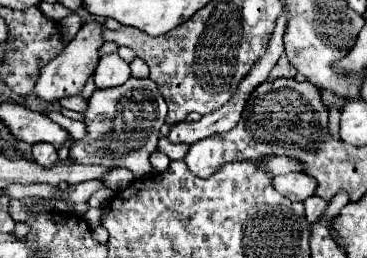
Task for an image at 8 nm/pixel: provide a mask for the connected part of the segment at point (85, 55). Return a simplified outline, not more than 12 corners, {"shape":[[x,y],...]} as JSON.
{"shape":[[97,21],[43,67],[33,93],[45,101],[79,95],[99,63]]}

